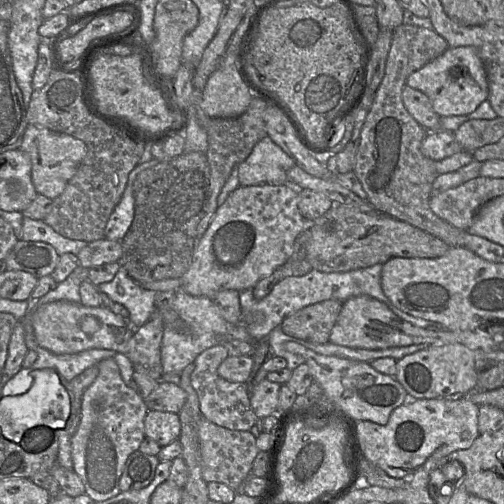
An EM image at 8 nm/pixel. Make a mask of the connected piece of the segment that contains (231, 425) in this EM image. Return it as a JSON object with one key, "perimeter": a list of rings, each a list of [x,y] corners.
{"perimeter":[[[214,345],[202,351],[194,360],[191,385],[197,393],[201,415],[208,421],[236,431],[250,431],[257,421],[249,400],[246,382],[229,382],[217,372],[218,366],[228,357],[223,345]]]}

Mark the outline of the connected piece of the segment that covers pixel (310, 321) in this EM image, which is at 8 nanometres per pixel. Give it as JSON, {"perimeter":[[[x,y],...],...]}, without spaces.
{"perimeter":[[[329,299],[303,307],[283,319],[281,330],[311,343],[327,343],[342,305],[338,300]]]}

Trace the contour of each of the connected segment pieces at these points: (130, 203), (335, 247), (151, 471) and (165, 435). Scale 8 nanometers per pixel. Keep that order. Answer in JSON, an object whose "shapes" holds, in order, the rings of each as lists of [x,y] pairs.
{"shapes":[[[[152,158],[150,161],[138,164],[129,174],[128,182],[121,197],[111,213],[105,227],[105,239],[121,241],[134,218],[133,184],[138,174],[157,165],[160,161]]],[[[333,205],[323,216],[308,222],[306,259],[312,269],[326,273],[348,272],[384,264],[394,257],[438,258],[449,246],[441,239],[386,214],[363,213],[348,205]]],[[[133,452],[127,459],[119,487],[121,491],[140,490],[147,487],[154,479],[155,471],[160,463],[156,455]]],[[[149,410],[144,419],[145,436],[157,442],[160,447],[178,440],[180,420],[176,413]]]]}

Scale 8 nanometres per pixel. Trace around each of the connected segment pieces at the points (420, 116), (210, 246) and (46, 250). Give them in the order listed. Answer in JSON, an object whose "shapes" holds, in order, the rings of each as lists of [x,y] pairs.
{"shapes":[[[[406,84],[402,90],[402,100],[410,115],[428,132],[440,130],[440,116],[426,94]]],[[[259,184],[239,186],[217,209],[204,234],[196,243],[191,262],[179,278],[183,291],[195,297],[213,296],[222,290],[253,289],[261,279],[271,275],[291,256],[296,238],[307,227],[299,211],[299,191],[294,186]]],[[[18,241],[6,257],[7,270],[18,270],[32,274],[37,279],[51,276],[58,264],[56,250],[41,241]]]]}

